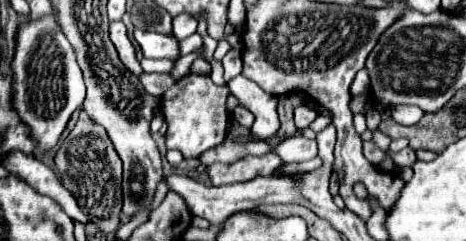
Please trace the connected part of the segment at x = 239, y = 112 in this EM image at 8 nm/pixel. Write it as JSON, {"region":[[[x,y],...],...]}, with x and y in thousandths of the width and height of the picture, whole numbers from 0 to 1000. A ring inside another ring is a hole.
{"region":[[[504,444],[504,461],[500,461],[500,494],[517,519],[517,527],[539,527],[543,519],[543,469],[539,461],[530,461],[526,444]]]}

